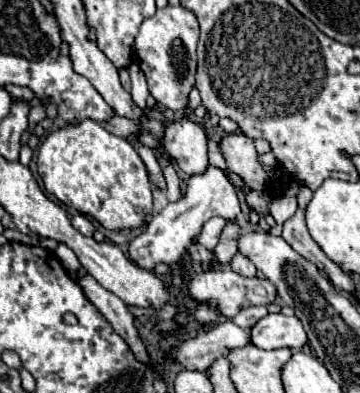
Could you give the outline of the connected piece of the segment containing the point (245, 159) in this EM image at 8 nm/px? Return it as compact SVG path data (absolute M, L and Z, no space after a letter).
M227 135L221 139L221 151L227 161L229 171L239 175L245 187L255 191L265 191L269 183L269 175L265 173L259 153L255 151L253 139L245 135Z

